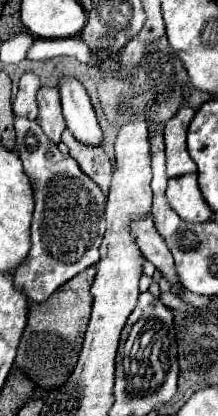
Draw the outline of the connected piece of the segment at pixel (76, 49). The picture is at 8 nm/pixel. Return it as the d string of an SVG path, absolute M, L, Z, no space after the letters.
M35 38L33 46L27 52L29 60L49 60L55 56L73 56L88 65L97 59L93 51L89 50L89 46L85 46L85 42L79 42L75 38Z

